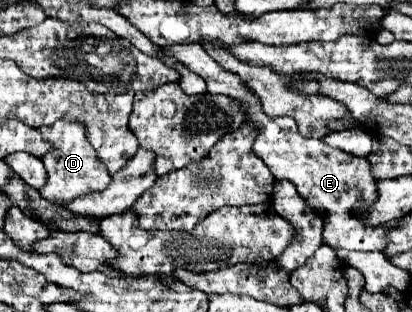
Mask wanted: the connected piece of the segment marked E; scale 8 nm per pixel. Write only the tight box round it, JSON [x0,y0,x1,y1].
[166,45,392,251]

